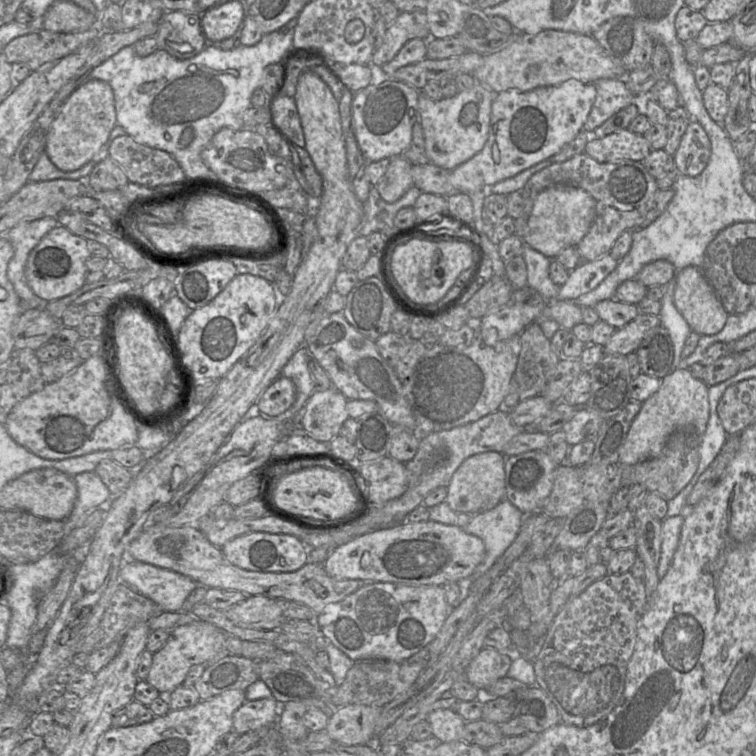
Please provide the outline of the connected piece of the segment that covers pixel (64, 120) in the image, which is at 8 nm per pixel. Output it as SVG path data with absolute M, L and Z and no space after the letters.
M90 78L78 86L62 105L50 126L45 152L58 169L65 172L75 171L88 163L108 142L116 125L112 88L104 81Z

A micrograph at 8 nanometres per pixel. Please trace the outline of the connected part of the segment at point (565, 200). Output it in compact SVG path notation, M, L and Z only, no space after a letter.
M566 184L550 186L534 199L521 239L526 246L554 259L561 251L581 241L593 223L595 212L596 200L585 190Z

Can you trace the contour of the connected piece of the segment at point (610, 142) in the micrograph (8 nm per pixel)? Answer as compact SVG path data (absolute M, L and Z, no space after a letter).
M622 129L603 138L591 138L584 153L600 163L632 160L641 162L652 149L643 135Z

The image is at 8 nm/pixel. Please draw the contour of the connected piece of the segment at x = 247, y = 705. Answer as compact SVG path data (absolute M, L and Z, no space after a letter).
M274 698L247 701L233 715L233 730L244 735L276 723L279 703Z

